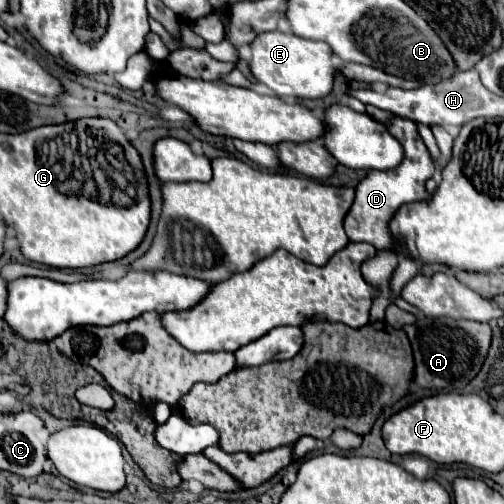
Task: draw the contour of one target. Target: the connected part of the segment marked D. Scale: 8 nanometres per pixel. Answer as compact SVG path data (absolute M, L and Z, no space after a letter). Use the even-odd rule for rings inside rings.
M394 116L392 122L388 124L388 130L396 134L396 138L402 140L404 146L404 162L396 170L370 170L368 176L356 186L356 196L352 202L352 208L348 210L344 218L344 230L352 242L368 242L376 246L378 250L390 250L392 246L392 236L388 232L388 222L394 216L394 212L406 204L406 202L418 202L428 198L428 192L424 188L424 182L434 174L434 162L430 158L428 148L424 146L416 124L408 118Z

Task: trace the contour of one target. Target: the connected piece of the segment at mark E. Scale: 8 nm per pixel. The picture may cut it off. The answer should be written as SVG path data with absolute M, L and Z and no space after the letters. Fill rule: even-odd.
M262 32L250 44L252 60L250 70L258 82L272 88L280 98L324 98L334 88L336 66L332 64L332 50L324 42L306 40L296 34Z

